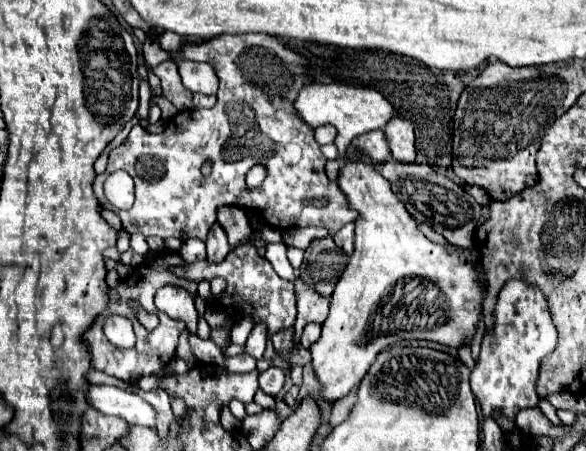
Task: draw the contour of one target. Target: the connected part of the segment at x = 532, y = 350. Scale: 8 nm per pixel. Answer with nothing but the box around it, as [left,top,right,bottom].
[471,280,557,420]

